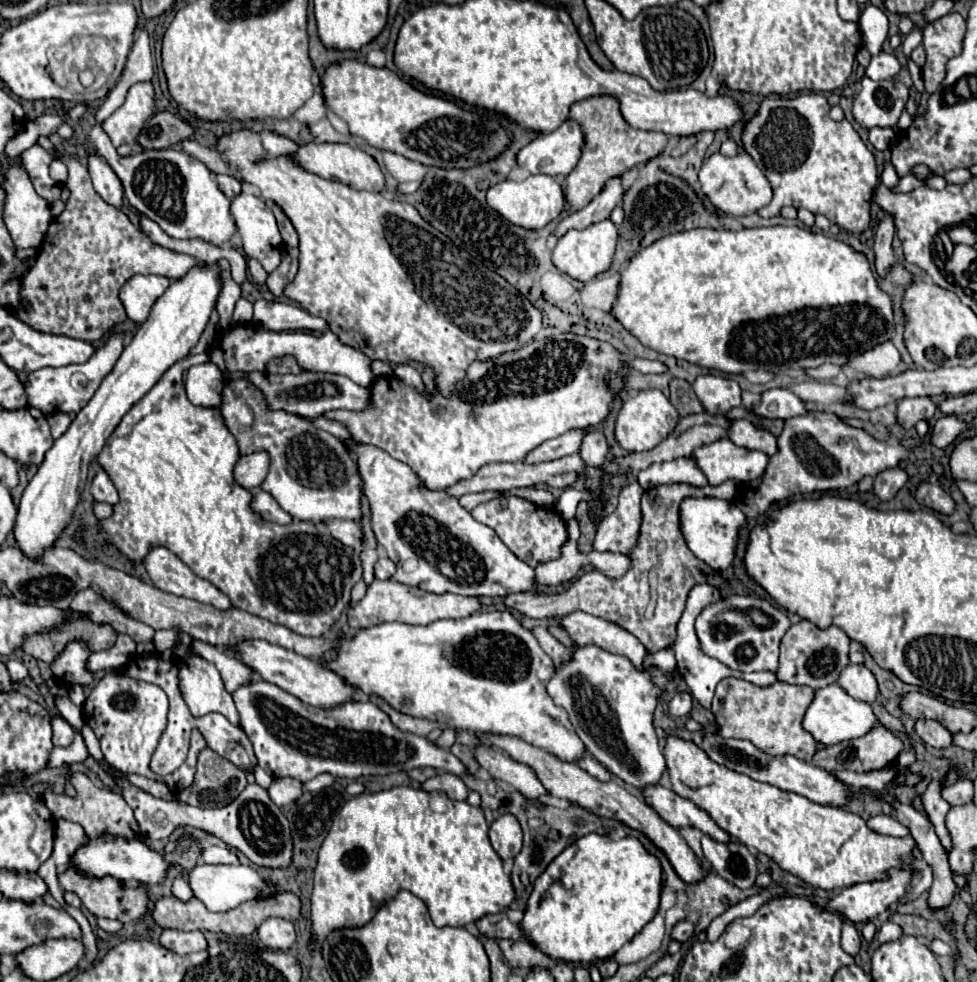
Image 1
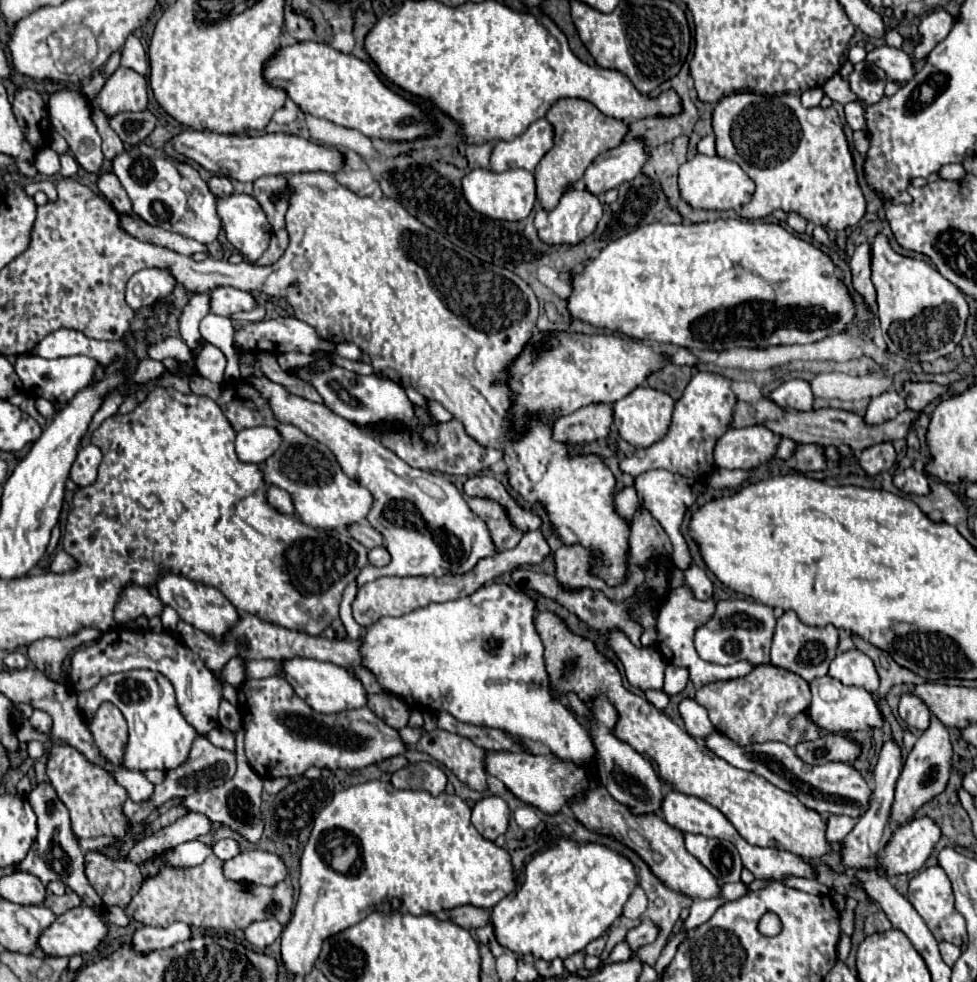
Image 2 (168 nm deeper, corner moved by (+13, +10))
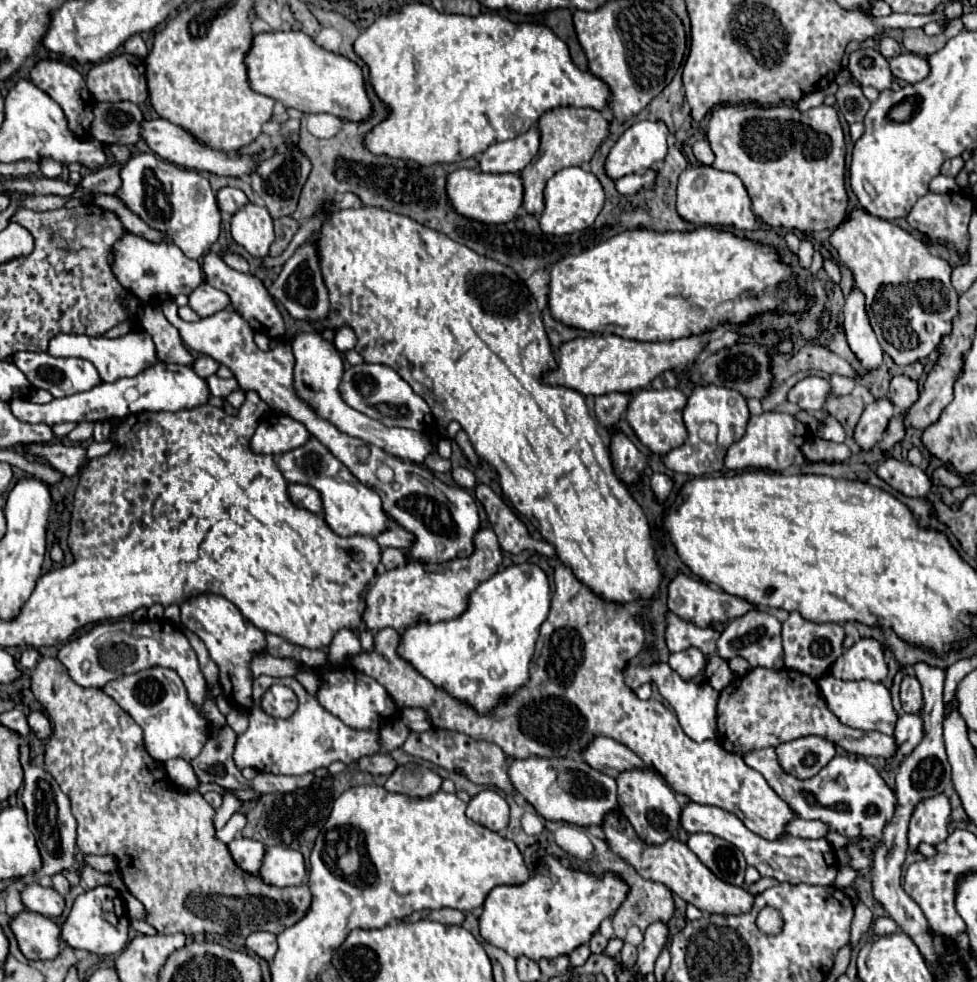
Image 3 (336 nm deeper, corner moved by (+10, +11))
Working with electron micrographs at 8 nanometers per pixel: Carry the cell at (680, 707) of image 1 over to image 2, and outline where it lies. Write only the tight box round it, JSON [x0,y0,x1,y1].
[663,664,689,696]

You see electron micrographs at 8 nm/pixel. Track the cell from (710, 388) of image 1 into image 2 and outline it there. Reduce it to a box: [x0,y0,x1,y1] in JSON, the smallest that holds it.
[619,372,737,478]

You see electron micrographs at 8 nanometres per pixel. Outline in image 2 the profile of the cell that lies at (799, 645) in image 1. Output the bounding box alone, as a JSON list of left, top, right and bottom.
[771,610,837,682]

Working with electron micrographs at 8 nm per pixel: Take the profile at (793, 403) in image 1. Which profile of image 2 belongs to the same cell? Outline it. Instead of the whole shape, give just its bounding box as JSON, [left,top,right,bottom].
[769,380,813,410]

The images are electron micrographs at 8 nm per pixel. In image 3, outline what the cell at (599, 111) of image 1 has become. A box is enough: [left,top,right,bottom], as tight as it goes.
[522,107,610,215]

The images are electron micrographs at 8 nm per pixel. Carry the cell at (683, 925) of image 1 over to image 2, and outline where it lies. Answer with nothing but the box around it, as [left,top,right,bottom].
[625,920,659,950]

